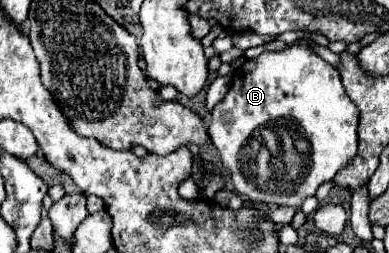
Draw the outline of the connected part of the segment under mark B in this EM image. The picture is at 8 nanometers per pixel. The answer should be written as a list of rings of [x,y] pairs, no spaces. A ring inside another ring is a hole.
[[[298,38],[280,52],[262,52],[246,66],[236,70],[228,94],[210,114],[212,122],[208,134],[220,152],[222,166],[230,174],[234,192],[252,204],[260,204],[260,208],[296,208],[292,220],[294,230],[306,222],[300,204],[314,196],[324,182],[330,182],[356,156],[358,108],[346,96],[338,70],[314,52],[308,38]]]

